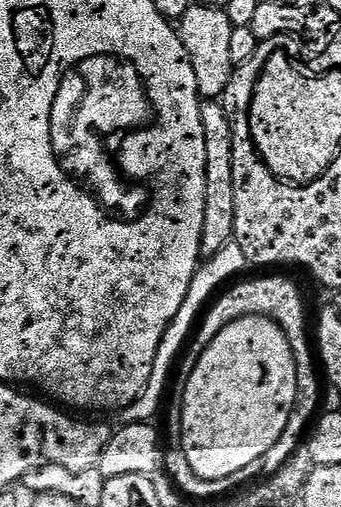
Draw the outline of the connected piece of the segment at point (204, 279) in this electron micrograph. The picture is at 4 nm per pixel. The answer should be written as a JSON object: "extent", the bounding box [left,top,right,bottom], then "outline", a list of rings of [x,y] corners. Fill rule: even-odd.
{"extent":[125,246,245,423],"outline":[[[236,246],[217,252],[215,255],[210,256],[206,262],[204,262],[196,271],[195,279],[189,285],[189,293],[181,305],[181,309],[177,313],[177,317],[173,317],[173,321],[169,325],[169,329],[161,341],[159,352],[155,358],[155,364],[151,370],[151,376],[147,382],[146,389],[143,390],[143,393],[139,398],[131,402],[131,404],[129,404],[125,409],[125,415],[127,415],[125,419],[127,423],[146,423],[154,420],[154,415],[159,411],[159,402],[163,399],[163,386],[167,383],[167,374],[171,371],[171,362],[178,357],[179,350],[181,350],[182,347],[185,347],[189,336],[192,334],[193,328],[196,326],[197,320],[200,318],[201,312],[208,306],[209,300],[212,296],[214,296],[216,292],[218,292],[228,281],[234,280],[236,278],[234,275],[237,274],[242,267],[245,267],[245,260],[241,253],[241,249]],[[226,279],[231,280],[226,281]],[[207,298],[209,298],[208,303]],[[199,310],[201,310],[200,315]]]}

